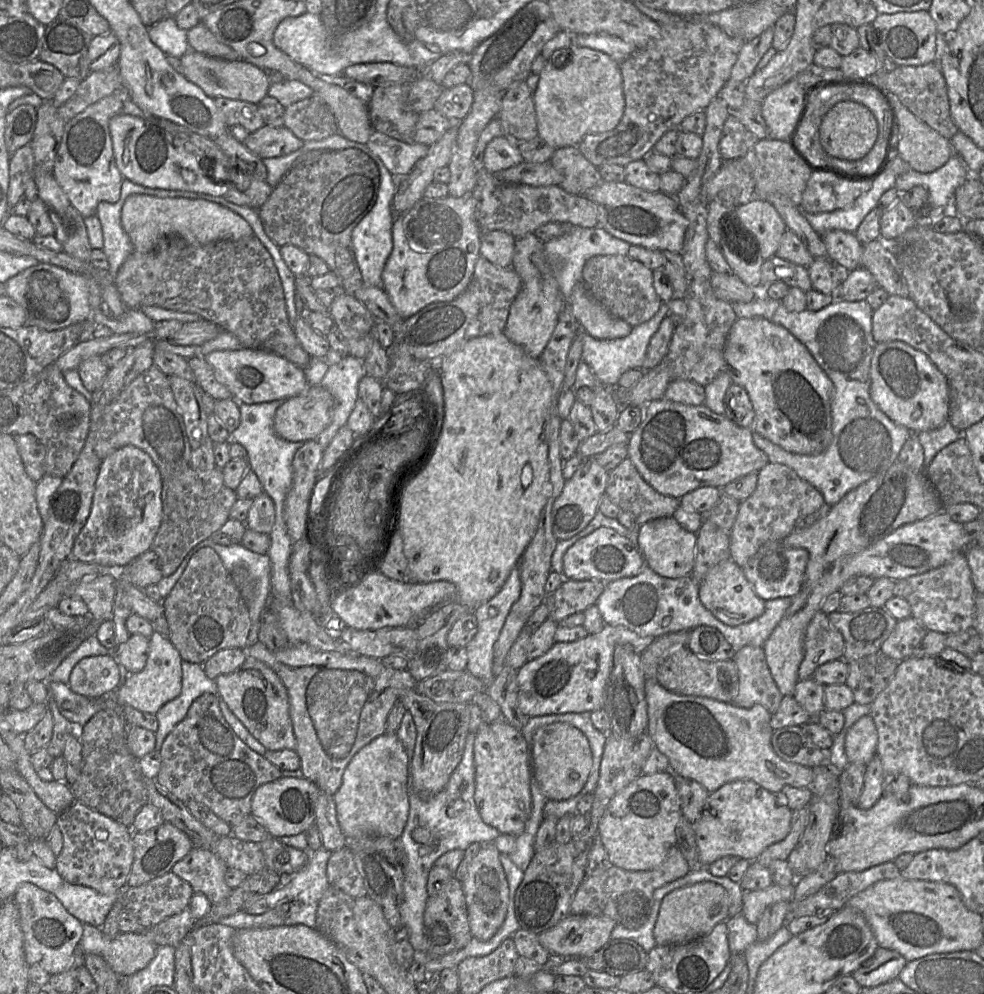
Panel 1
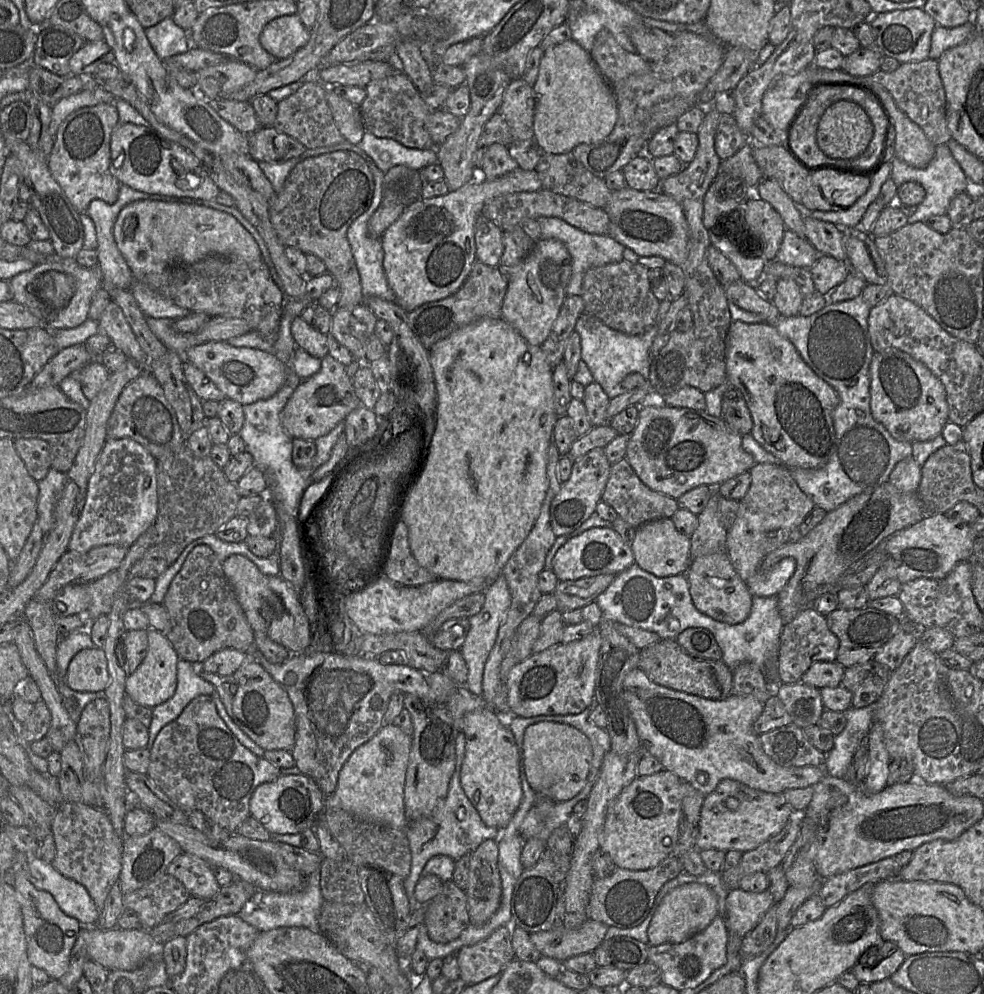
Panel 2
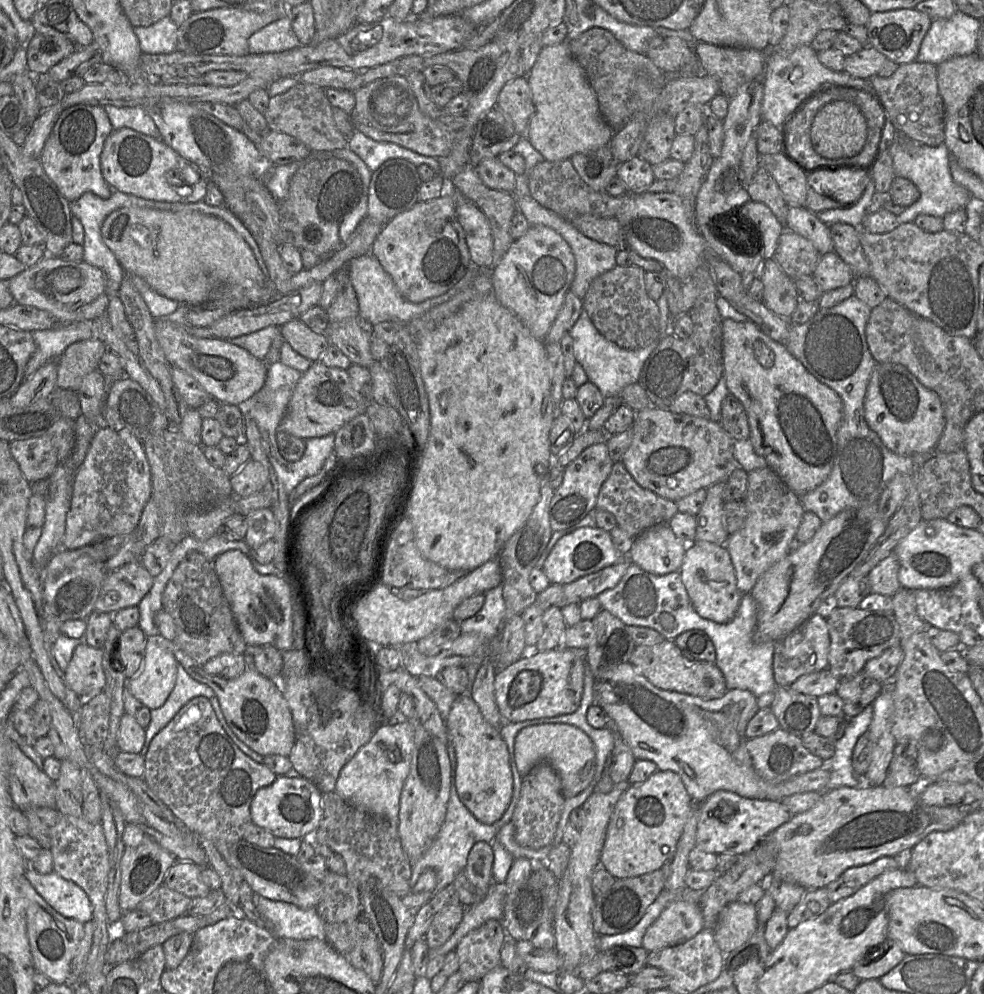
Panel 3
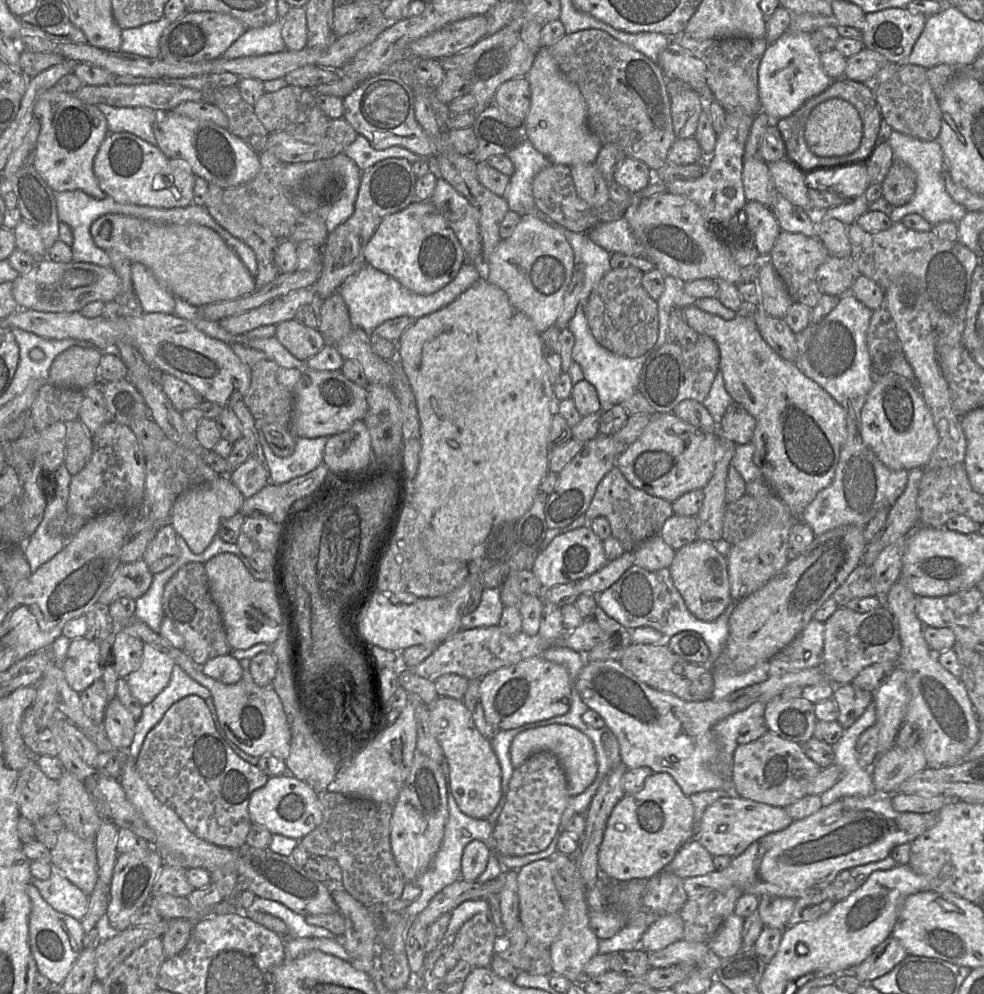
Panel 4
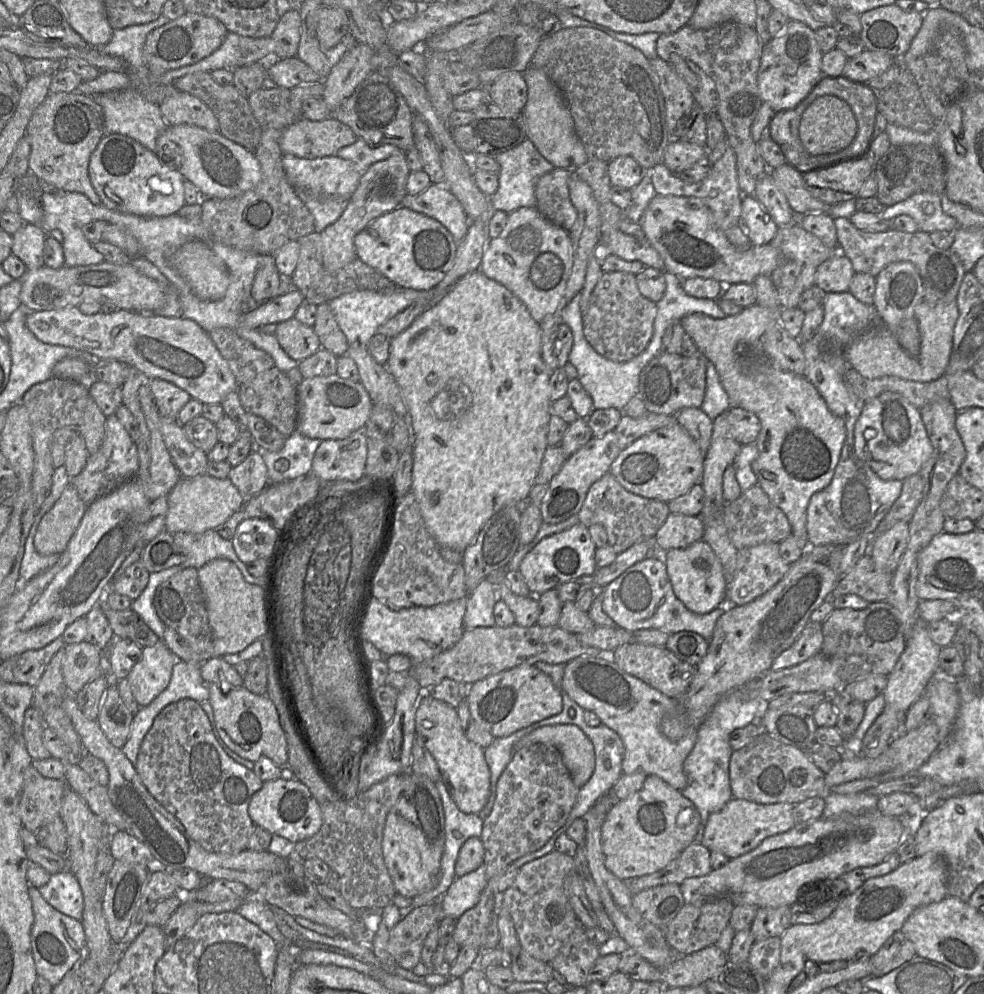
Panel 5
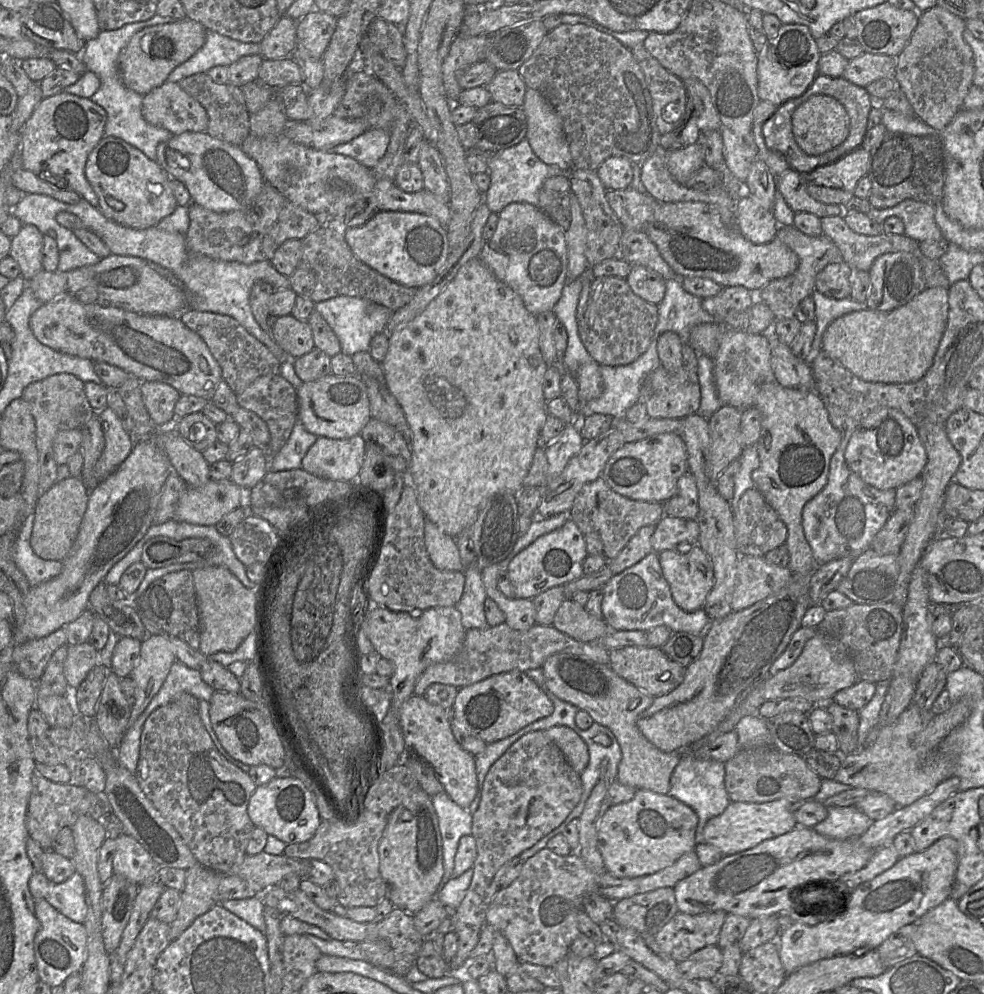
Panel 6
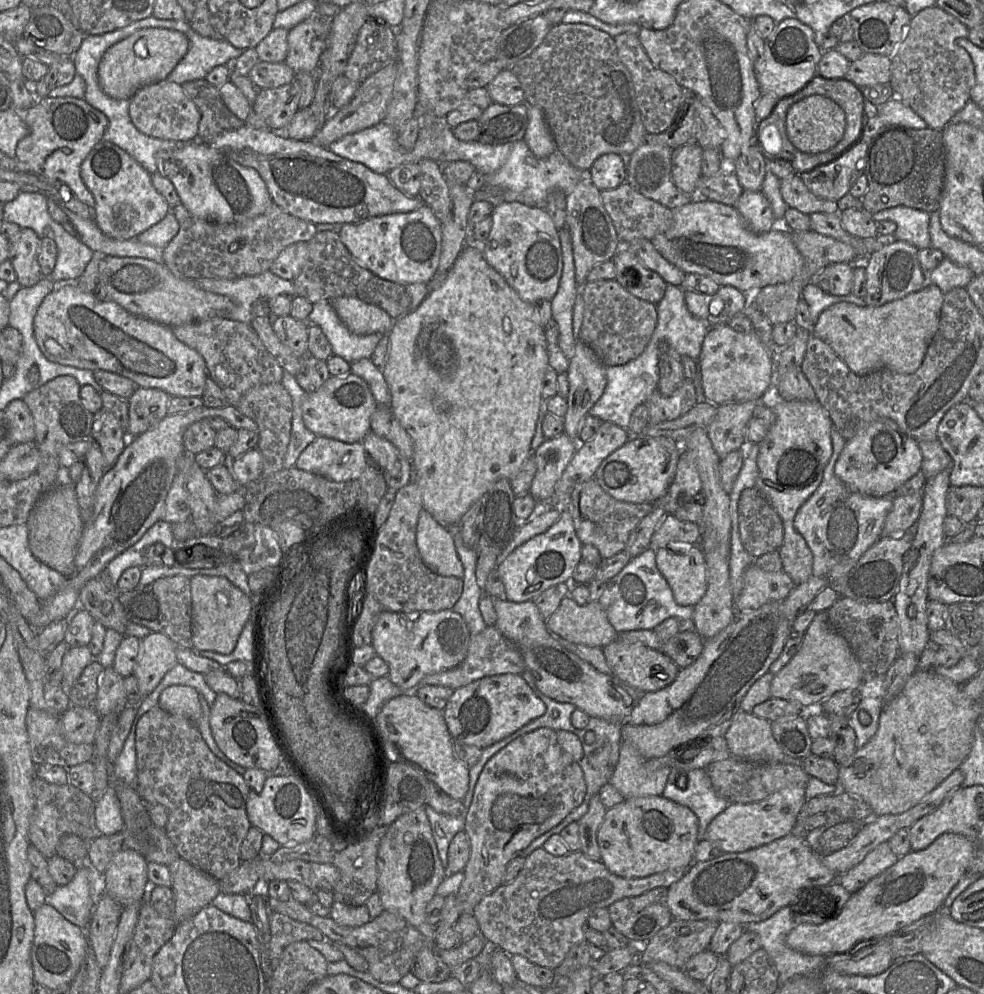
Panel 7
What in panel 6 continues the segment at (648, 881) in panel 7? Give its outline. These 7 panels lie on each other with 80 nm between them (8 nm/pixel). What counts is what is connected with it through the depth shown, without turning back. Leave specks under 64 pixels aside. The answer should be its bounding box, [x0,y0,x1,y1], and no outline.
[486,848,702,967]

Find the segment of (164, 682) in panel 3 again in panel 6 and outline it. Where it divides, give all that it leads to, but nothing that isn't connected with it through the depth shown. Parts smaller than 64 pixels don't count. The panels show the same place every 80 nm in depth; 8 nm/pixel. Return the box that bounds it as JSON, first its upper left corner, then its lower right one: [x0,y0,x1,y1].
[128,633,175,726]

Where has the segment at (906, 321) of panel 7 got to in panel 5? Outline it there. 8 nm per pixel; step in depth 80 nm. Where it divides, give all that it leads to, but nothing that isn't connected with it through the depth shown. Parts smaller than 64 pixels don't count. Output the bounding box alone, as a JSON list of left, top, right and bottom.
[846,301,959,382]

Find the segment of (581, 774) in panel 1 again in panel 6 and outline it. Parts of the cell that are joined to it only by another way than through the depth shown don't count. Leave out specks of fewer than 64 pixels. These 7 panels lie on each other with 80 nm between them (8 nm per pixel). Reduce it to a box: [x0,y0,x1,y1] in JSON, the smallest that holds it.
[545,726,589,775]

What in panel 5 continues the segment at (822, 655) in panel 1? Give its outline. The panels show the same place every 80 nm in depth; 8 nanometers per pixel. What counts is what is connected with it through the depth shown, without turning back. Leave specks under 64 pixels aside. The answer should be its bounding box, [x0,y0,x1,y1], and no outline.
[770,621,822,671]

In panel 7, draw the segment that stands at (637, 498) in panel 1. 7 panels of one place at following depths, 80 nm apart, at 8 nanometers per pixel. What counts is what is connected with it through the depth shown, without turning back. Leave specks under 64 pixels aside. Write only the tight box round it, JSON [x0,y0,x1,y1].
[567,480,654,559]

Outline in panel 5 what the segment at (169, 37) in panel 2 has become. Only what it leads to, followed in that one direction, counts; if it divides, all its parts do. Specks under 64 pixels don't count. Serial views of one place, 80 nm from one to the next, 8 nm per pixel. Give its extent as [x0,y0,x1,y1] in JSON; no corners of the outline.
[99,15,170,76]

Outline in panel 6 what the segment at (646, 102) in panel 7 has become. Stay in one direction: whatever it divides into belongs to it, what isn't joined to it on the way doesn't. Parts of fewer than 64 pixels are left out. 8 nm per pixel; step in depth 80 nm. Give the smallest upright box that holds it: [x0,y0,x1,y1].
[631,45,688,135]

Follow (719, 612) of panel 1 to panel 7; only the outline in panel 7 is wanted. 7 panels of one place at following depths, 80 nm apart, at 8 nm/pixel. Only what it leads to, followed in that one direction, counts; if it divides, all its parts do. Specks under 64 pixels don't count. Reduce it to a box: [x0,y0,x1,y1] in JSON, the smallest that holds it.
[655,545,707,606]

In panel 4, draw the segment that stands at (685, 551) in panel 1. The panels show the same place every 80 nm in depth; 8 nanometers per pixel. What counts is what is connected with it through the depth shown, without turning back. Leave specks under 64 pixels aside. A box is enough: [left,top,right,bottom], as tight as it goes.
[634,534,676,571]

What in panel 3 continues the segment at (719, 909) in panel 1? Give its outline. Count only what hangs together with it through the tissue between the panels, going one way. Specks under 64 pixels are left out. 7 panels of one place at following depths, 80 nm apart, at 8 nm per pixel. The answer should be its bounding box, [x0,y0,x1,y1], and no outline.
[642,898,704,952]

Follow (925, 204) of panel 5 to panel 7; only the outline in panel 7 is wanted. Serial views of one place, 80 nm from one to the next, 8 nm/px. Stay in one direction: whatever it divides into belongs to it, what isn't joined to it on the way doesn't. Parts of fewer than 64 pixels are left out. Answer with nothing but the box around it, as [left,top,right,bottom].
[871,206,931,249]

